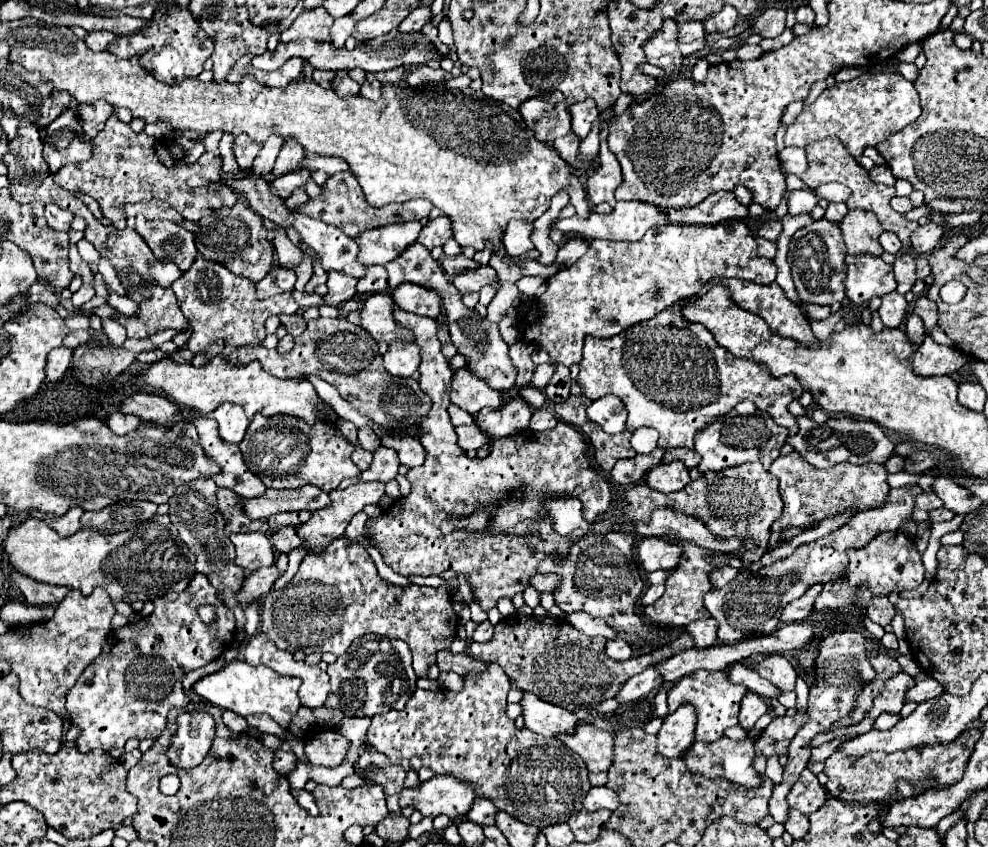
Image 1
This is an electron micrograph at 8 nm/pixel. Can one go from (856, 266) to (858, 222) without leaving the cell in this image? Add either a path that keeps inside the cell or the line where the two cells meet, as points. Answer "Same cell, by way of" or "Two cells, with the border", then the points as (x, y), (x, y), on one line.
Two cells, with the border (847, 252), (849, 252), (850, 254), (870, 253), (871, 255), (877, 257), (881, 256)

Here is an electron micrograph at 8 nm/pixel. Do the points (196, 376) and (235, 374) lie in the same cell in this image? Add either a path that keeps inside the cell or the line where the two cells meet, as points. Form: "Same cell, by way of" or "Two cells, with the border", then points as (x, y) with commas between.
Same cell, by way of (215, 379)

